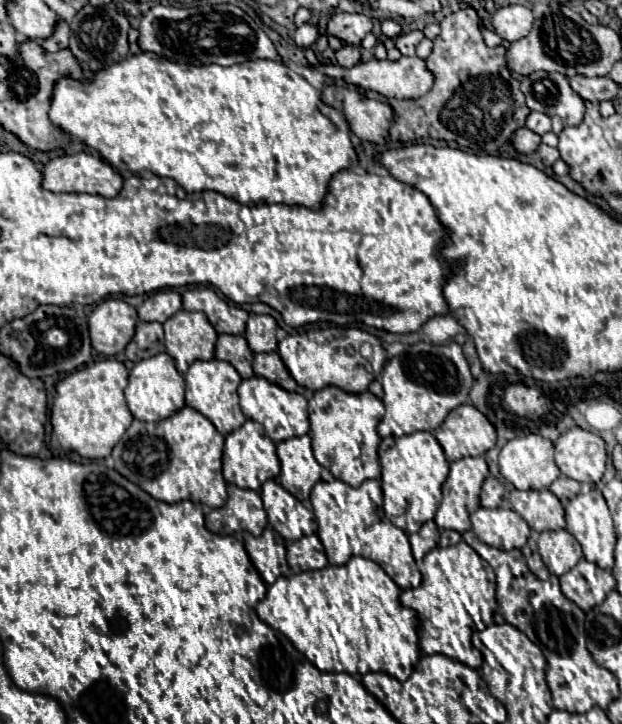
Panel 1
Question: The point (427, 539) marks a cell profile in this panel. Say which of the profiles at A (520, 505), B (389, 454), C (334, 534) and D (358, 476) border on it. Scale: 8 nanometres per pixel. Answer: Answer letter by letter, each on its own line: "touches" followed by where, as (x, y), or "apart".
A: apart
B: touches (420, 526)
C: touches (411, 551)
D: apart

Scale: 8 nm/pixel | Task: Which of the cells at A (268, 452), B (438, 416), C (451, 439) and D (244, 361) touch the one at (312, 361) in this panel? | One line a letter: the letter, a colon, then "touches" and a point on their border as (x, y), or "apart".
A: apart
B: touches (382, 370)
C: apart
D: apart

